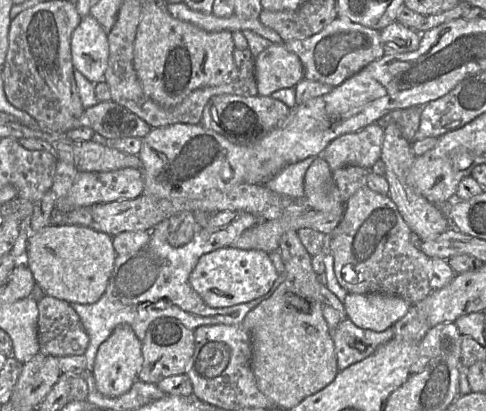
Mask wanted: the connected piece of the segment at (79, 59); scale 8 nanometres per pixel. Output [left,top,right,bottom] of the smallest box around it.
[70,14,109,84]

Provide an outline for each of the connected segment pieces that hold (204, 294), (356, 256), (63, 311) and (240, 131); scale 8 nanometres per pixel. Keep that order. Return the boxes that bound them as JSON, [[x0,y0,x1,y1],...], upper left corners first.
[[190,246,277,308],[328,186,431,304],[37,296,89,357],[200,95,291,144]]

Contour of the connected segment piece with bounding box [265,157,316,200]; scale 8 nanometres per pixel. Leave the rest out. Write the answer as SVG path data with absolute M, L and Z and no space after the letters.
M308 157L286 166L278 174L268 179L265 187L282 196L301 200L305 195L305 174L315 158Z

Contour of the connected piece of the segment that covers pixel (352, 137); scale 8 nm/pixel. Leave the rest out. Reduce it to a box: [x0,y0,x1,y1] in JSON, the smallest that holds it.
[320,123,383,170]

